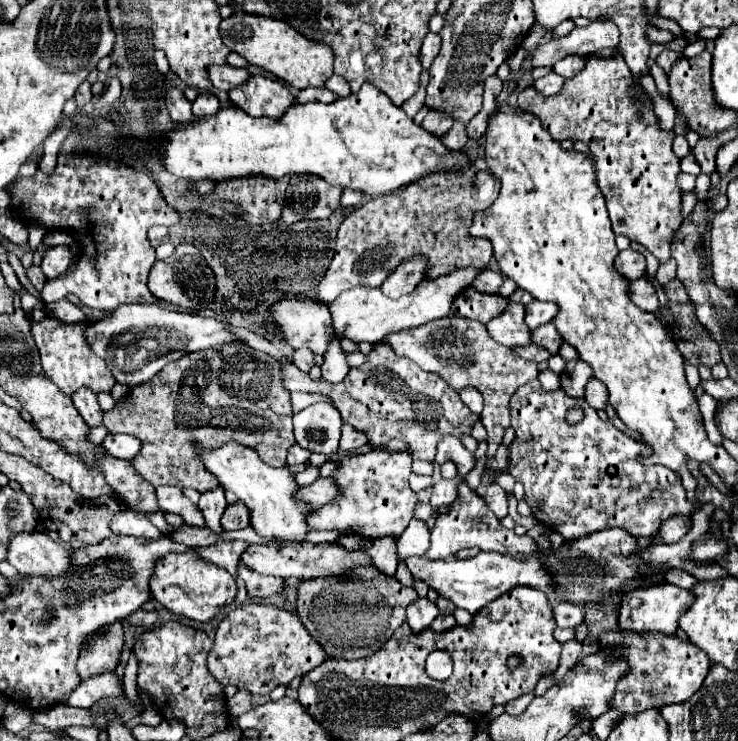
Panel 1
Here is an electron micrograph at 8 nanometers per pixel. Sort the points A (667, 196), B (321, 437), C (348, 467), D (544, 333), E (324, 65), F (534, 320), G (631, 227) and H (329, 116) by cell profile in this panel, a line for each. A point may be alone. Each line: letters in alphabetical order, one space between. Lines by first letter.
A G
B
C
D
E
F
H

